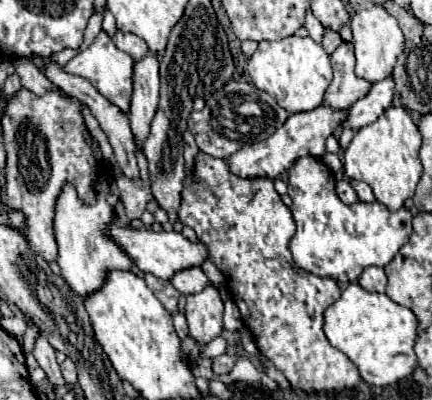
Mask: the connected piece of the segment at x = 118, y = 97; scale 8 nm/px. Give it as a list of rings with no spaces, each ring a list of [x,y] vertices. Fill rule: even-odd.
[[[101,31],[95,41],[87,47],[87,49],[81,49],[67,65],[65,65],[65,71],[67,73],[73,73],[73,75],[81,75],[85,79],[89,79],[93,83],[93,87],[97,87],[97,91],[101,91],[101,95],[105,95],[111,103],[115,103],[121,111],[129,111],[129,101],[131,101],[131,77],[133,77],[133,59],[119,51],[115,47],[115,43],[111,41],[111,37]]]

